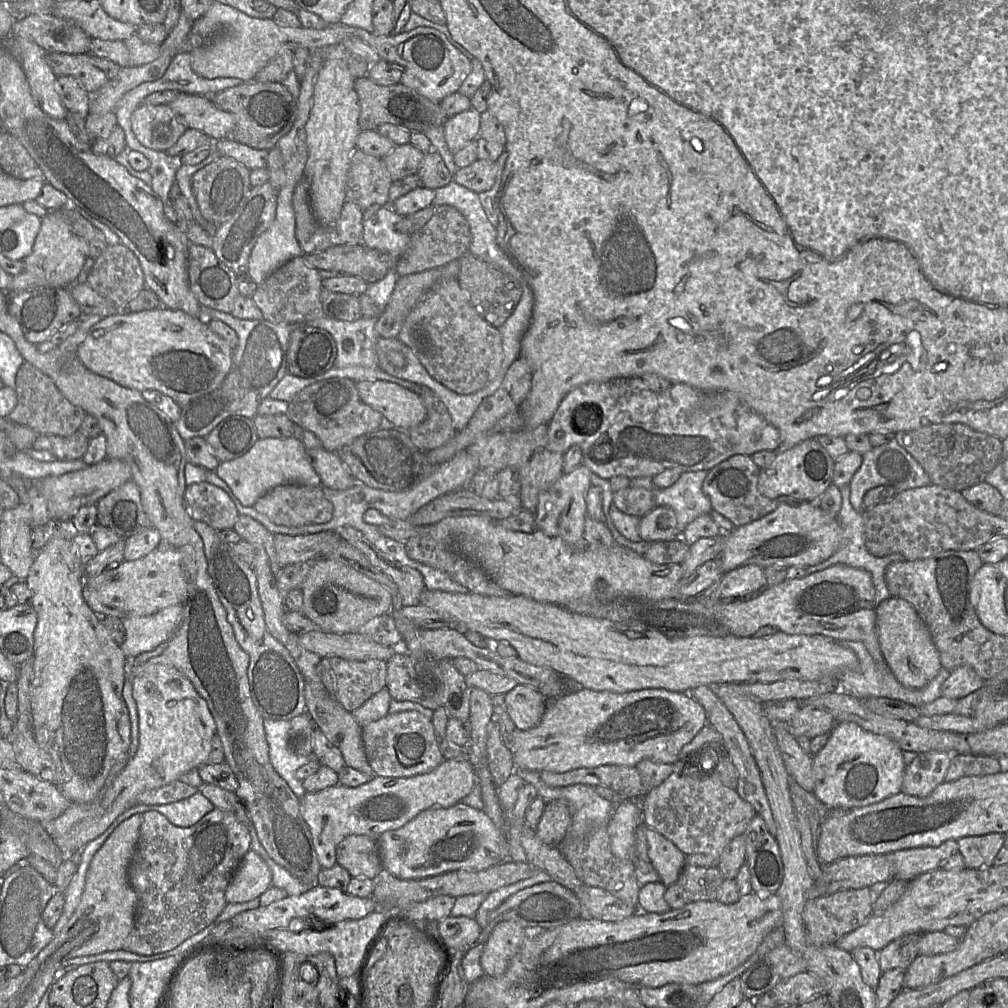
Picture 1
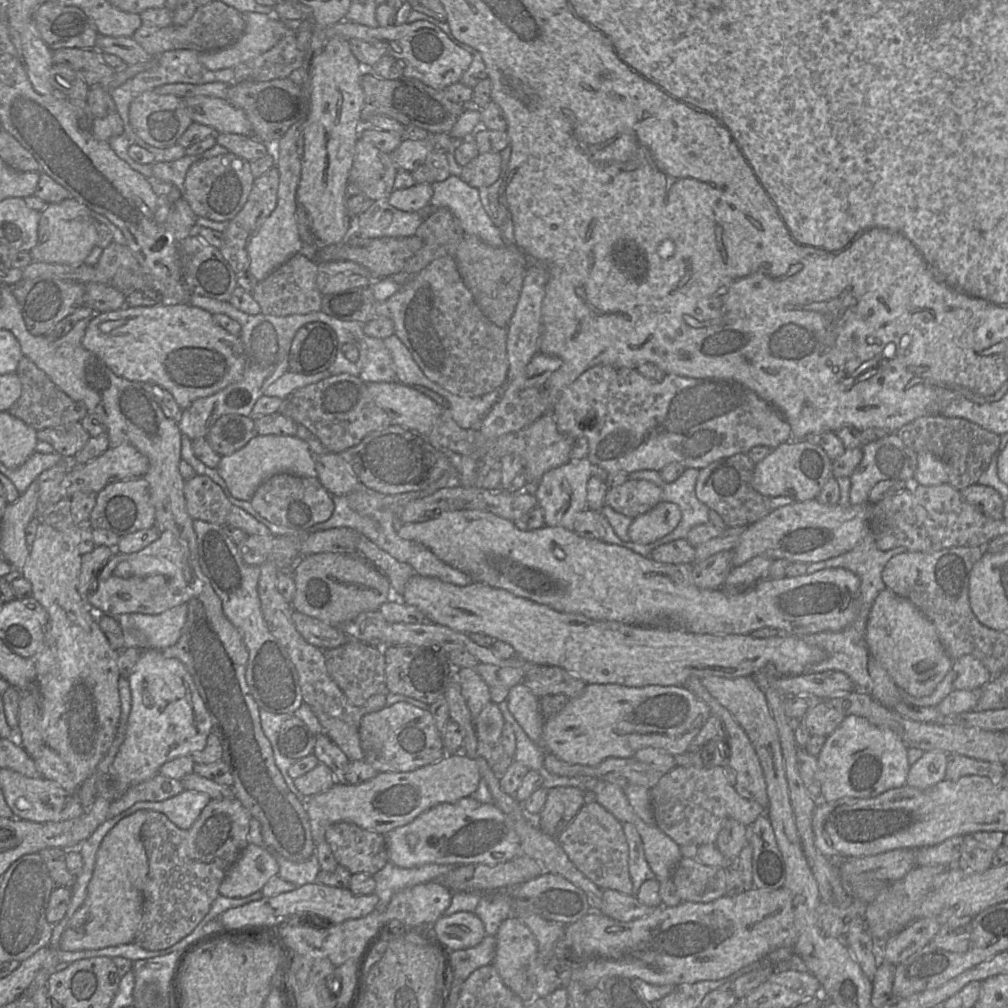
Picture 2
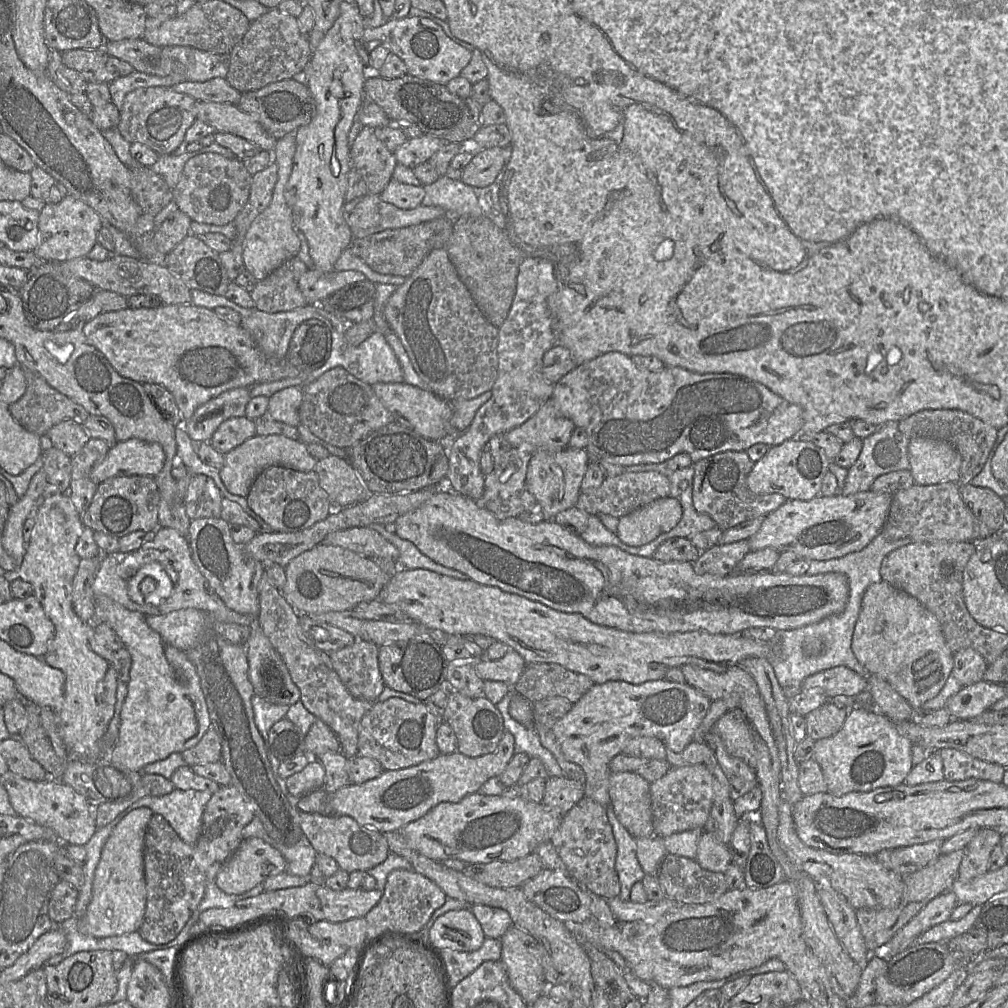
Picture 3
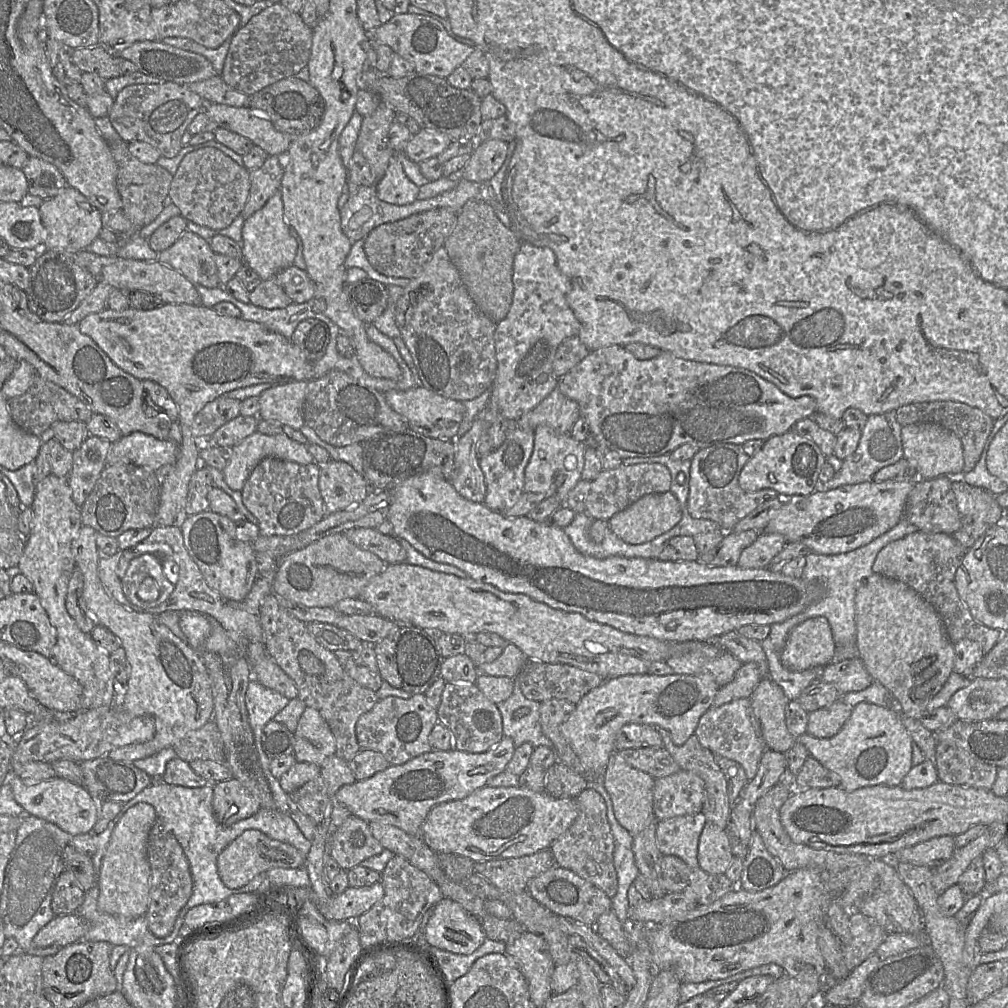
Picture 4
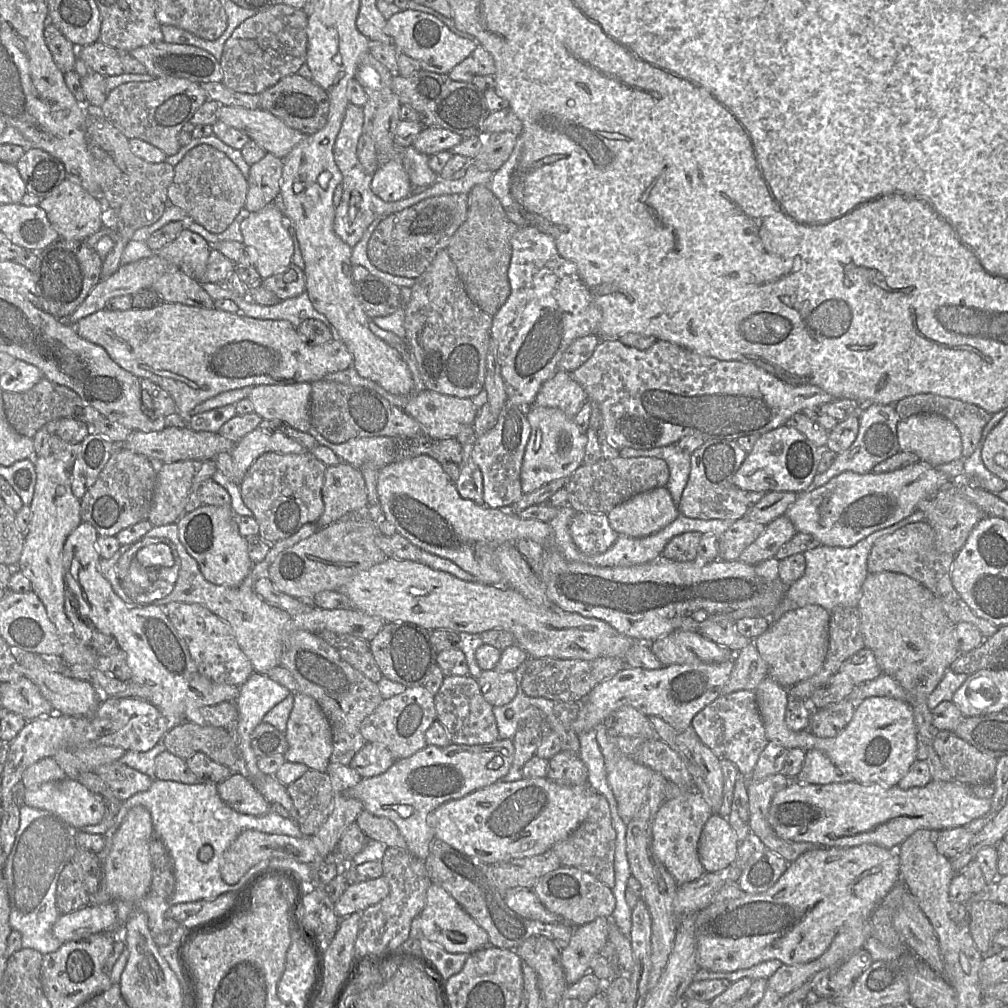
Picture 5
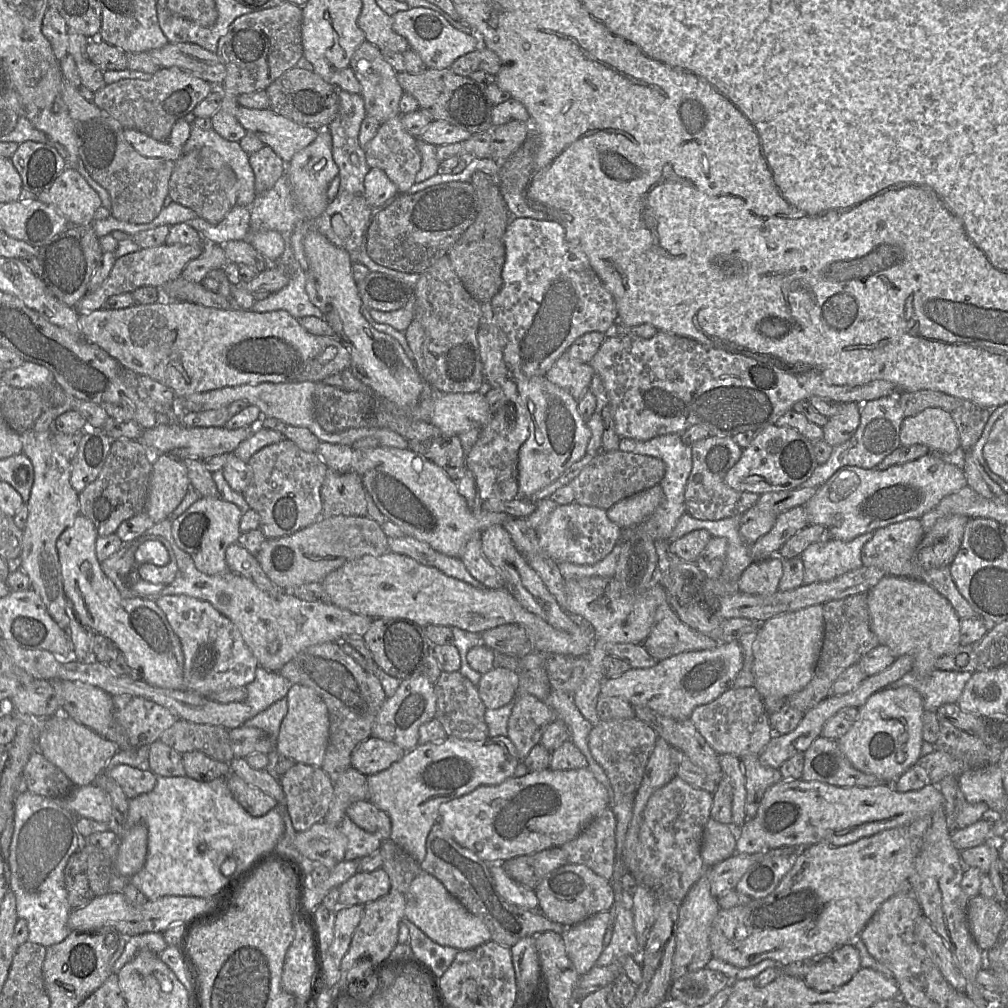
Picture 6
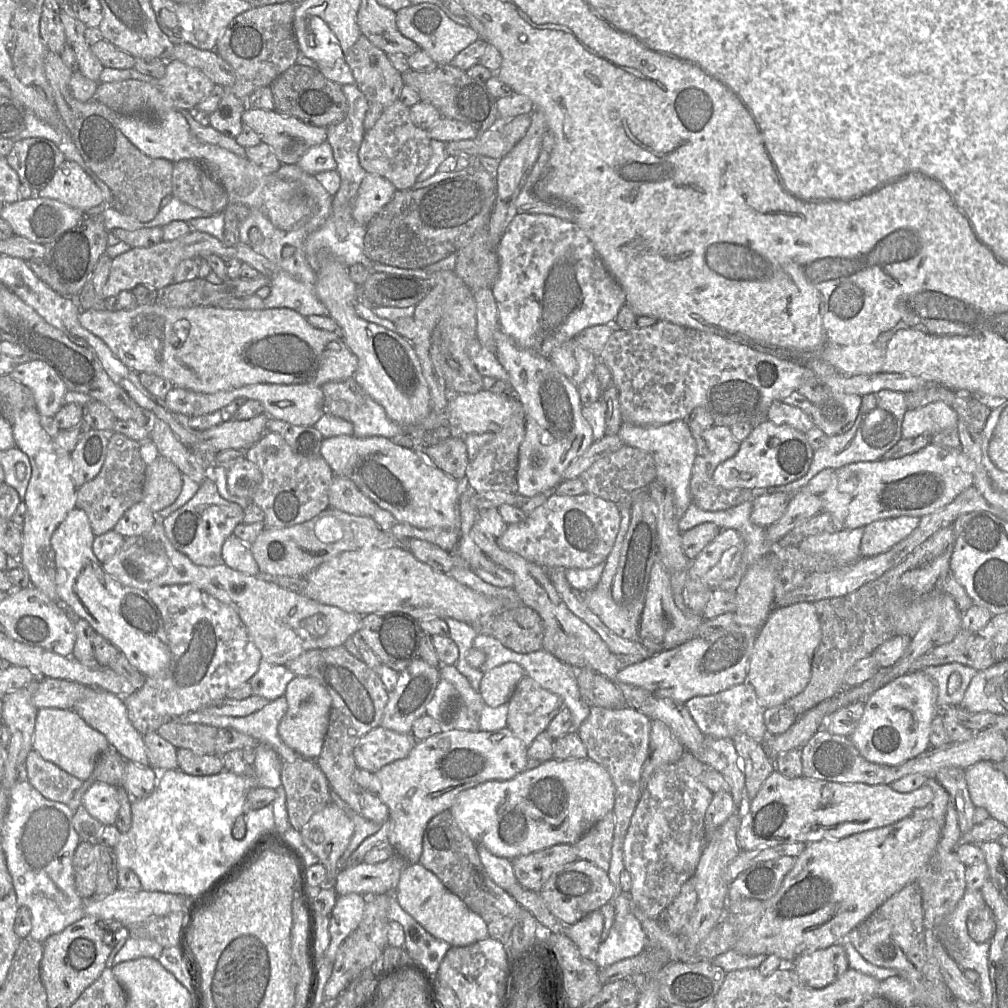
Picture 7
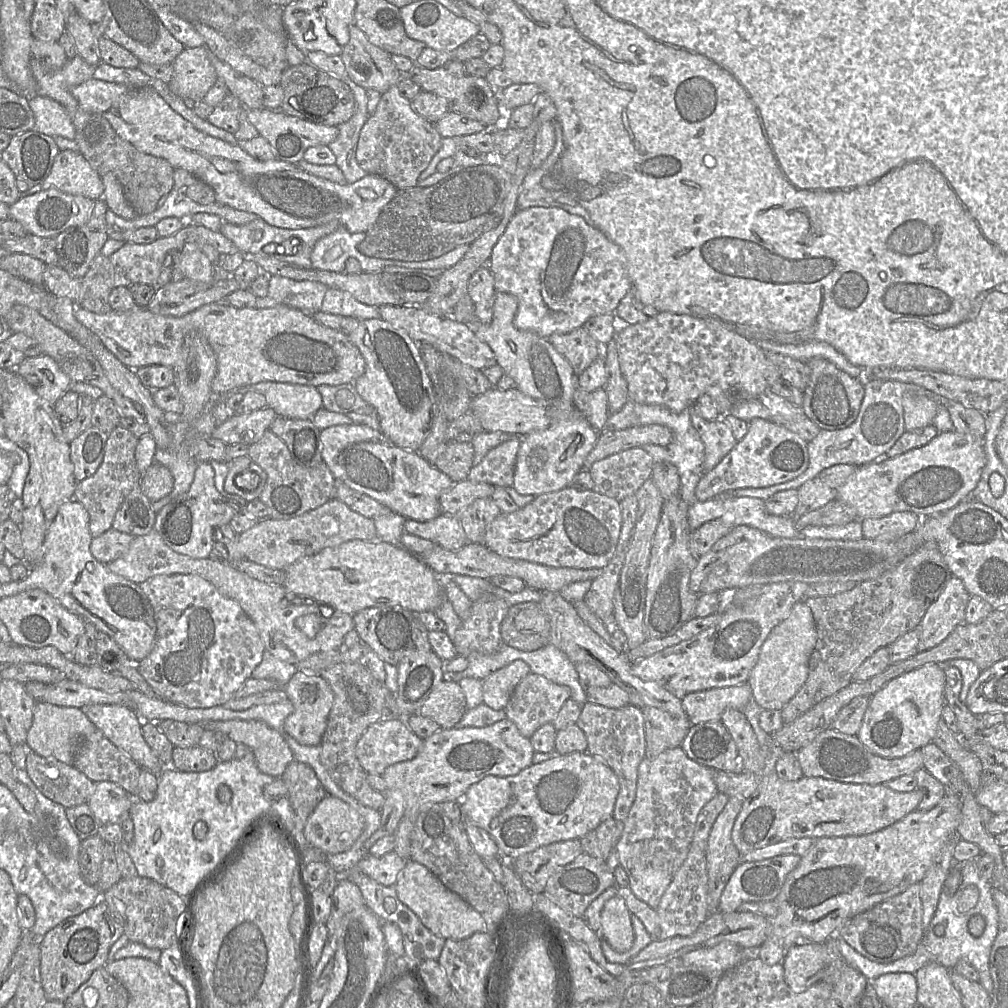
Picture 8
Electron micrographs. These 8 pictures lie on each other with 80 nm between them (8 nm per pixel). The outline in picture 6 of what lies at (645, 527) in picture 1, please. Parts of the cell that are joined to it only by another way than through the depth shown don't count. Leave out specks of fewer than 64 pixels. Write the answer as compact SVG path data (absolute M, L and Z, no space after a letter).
M657 484L619 501L607 510L607 516L621 529L636 527L654 513L662 498L662 487Z

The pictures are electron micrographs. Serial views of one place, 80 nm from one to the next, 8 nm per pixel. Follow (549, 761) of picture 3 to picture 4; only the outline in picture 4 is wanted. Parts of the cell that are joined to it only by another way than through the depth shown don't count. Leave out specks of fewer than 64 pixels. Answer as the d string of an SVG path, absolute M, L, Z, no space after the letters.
M518 677L514 679L512 695L507 700L496 705L502 718L503 735L511 738L515 747L519 747L523 743L529 743L534 748L542 745L552 747L551 741L542 732L539 713L540 702L524 697L520 689Z

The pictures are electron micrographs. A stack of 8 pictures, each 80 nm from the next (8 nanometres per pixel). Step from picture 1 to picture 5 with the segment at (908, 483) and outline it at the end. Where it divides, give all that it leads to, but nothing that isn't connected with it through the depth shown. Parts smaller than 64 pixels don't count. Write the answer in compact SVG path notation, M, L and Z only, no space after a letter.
M871 403L863 406L859 417L859 431L855 441L845 451L836 454L831 466L823 473L817 473L807 490L815 490L844 471L858 474L870 473L875 465L900 451L897 425L900 417L893 404Z

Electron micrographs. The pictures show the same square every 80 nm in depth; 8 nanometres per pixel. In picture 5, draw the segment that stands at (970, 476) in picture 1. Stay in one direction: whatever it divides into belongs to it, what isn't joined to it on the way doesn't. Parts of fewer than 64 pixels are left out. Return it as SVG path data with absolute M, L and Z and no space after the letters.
M932 393L908 396L893 405L900 420L920 413L938 414L949 419L960 432L963 458L968 458L975 451L992 416L975 404Z

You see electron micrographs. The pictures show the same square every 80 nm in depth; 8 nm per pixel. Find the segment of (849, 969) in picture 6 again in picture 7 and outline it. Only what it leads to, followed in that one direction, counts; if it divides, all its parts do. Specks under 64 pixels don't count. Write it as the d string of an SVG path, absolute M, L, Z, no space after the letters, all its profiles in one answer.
M841 943L797 956L791 967L799 982L807 988L821 989L835 982L849 968Z

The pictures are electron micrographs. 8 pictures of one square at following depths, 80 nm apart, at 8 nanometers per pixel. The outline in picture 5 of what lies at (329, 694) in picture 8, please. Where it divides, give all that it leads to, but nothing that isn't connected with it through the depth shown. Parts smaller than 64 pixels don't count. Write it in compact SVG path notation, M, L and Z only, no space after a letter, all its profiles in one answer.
M299 691L293 693L293 697L293 708L284 733L288 742L284 758L287 762L301 763L309 769L326 772L333 749L330 723L315 699Z

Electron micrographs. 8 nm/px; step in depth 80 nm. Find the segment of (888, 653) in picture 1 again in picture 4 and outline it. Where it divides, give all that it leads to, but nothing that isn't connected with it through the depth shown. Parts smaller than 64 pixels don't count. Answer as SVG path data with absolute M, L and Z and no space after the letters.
M873 573L867 578L866 582L860 586L856 593L855 621L858 654L859 658L864 663L865 668L872 676L874 681L881 683L891 692L894 698L894 705L897 706L900 713L919 720L927 710L927 705L930 700L941 690L941 688L947 681L954 667L954 644L950 641L939 614L929 602L927 602L922 596L920 596L916 591L911 589L903 582L885 577L878 573Z

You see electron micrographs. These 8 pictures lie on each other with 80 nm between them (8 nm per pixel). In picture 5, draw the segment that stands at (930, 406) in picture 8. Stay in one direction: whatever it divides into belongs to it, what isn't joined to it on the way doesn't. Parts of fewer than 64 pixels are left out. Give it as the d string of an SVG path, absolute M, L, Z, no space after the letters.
M920 413L901 419L897 425L897 437L901 451L913 452L921 461L934 467L963 458L958 428L949 419L938 414Z

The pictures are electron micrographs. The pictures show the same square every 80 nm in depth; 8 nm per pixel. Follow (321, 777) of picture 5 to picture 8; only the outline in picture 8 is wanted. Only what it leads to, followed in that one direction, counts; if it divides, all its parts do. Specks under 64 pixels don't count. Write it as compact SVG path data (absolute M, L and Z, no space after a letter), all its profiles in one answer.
M291 762L281 778L289 791L294 826L298 831L304 831L308 817L328 794L314 770L307 764Z

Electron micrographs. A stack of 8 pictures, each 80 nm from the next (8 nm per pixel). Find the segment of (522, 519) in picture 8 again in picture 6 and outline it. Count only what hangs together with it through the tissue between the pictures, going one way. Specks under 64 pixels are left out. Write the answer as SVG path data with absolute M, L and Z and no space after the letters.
M576 502L558 505L537 528L539 545L556 563L592 565L605 558L621 538L622 529L610 521L607 511Z

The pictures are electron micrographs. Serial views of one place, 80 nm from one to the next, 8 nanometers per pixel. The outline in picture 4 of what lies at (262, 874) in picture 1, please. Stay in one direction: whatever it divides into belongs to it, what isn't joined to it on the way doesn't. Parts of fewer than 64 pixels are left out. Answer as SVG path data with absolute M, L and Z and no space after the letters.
M252 829L244 831L219 854L217 869L224 885L230 889L237 889L269 869L304 866L305 858L294 846L271 839L263 832Z

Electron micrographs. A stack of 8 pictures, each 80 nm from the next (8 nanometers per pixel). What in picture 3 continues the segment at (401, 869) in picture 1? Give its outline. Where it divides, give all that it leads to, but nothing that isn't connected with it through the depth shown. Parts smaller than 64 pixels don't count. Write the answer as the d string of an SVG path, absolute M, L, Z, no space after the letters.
M475 792L457 803L442 802L436 805L421 818L404 826L401 832L412 849L436 861L458 859L467 864L514 861L533 853L540 843L550 841L562 817L551 813L542 803L527 801L515 792L505 792L502 795Z

